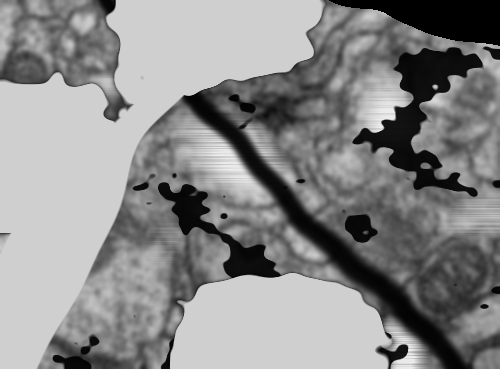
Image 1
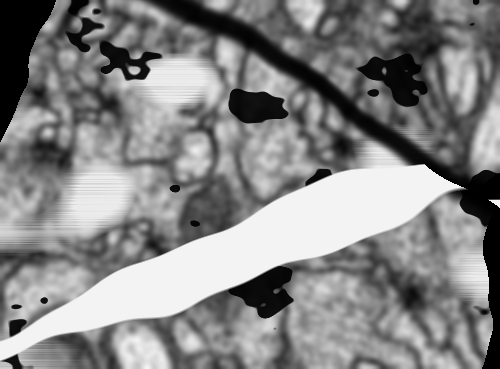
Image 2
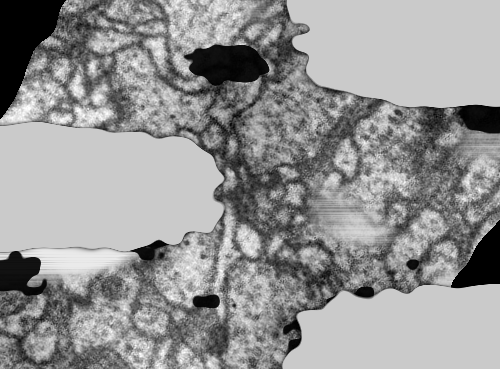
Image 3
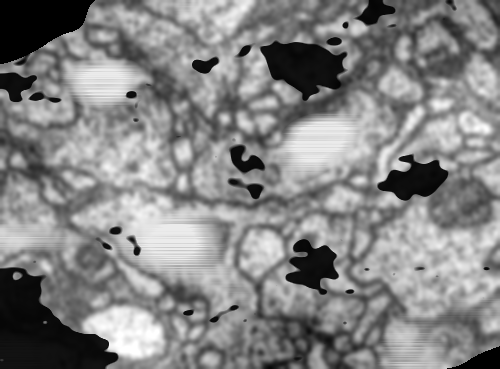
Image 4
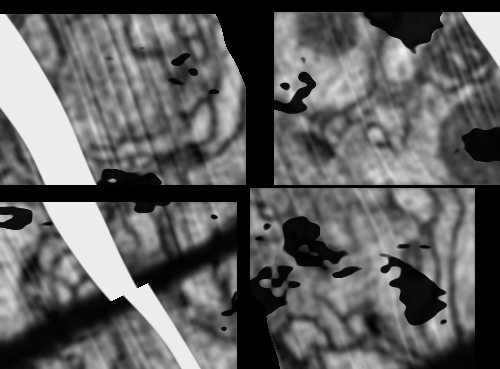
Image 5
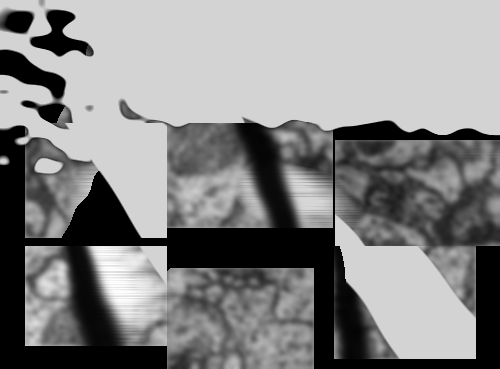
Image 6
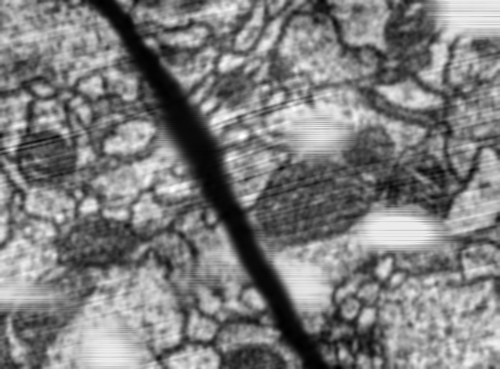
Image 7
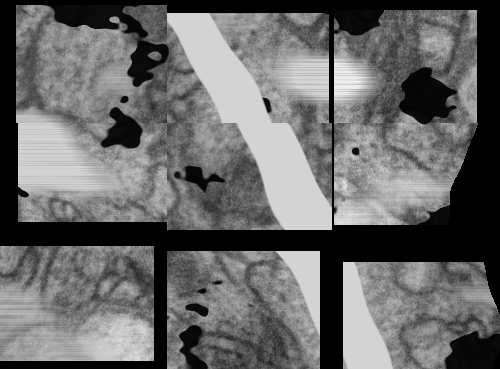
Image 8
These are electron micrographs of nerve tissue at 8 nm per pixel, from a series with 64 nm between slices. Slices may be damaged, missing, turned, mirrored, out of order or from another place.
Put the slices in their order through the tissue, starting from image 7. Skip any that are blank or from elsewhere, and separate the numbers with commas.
7, 1, 5, 6, 2, 4, 8, 3

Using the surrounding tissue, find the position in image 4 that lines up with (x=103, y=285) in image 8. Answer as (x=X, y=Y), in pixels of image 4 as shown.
(x=200, y=332)

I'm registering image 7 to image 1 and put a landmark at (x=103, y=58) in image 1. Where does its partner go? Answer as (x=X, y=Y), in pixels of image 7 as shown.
(x=123, y=111)

